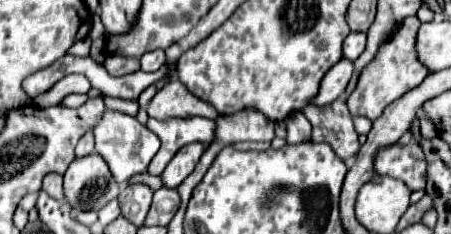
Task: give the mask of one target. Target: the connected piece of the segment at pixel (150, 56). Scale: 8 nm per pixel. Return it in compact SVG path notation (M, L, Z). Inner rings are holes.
M151 51L141 57L141 69L143 71L159 71L165 65L165 51Z

